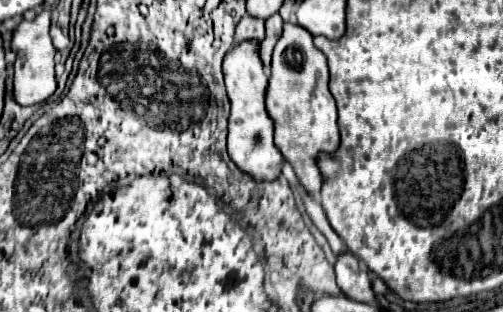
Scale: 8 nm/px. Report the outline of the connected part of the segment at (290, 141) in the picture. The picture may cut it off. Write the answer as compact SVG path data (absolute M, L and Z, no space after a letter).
M284 24L284 34L272 54L272 74L266 94L268 114L274 120L274 142L292 164L300 184L310 192L320 192L322 174L316 166L318 152L334 152L340 144L336 124L336 102L328 90L326 56L312 44L312 36L298 24Z

